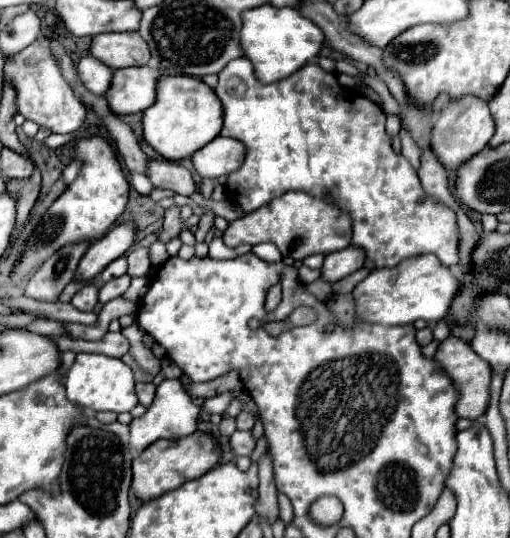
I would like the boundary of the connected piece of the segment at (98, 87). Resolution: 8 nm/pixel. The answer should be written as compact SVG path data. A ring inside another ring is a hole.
M87 54L79 60L79 76L81 76L81 82L93 94L103 96L109 90L109 84L113 78L113 68L107 68L107 64L103 64L101 60Z

